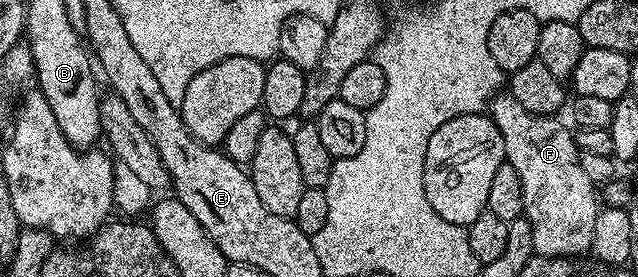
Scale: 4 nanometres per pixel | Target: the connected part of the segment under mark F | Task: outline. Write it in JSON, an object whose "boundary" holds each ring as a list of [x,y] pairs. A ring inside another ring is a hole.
{"boundary":[[[509,95],[495,96],[488,106],[488,116],[494,120],[504,139],[506,161],[512,167],[516,167],[516,175],[520,175],[520,185],[524,187],[522,212],[530,220],[535,254],[540,257],[571,259],[577,258],[577,253],[585,254],[592,243],[592,231],[596,227],[600,197],[599,194],[598,197],[594,194],[597,192],[592,179],[588,179],[588,174],[580,167],[580,150],[575,134],[569,133],[558,122],[557,116],[532,115],[524,111],[524,107],[520,107],[520,103],[516,103],[516,99]]]}

